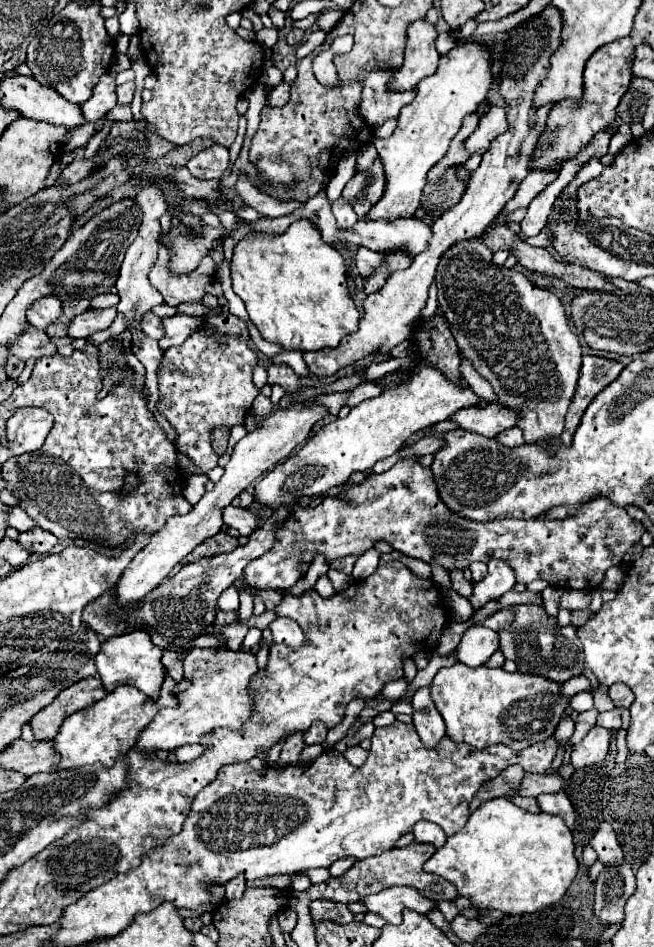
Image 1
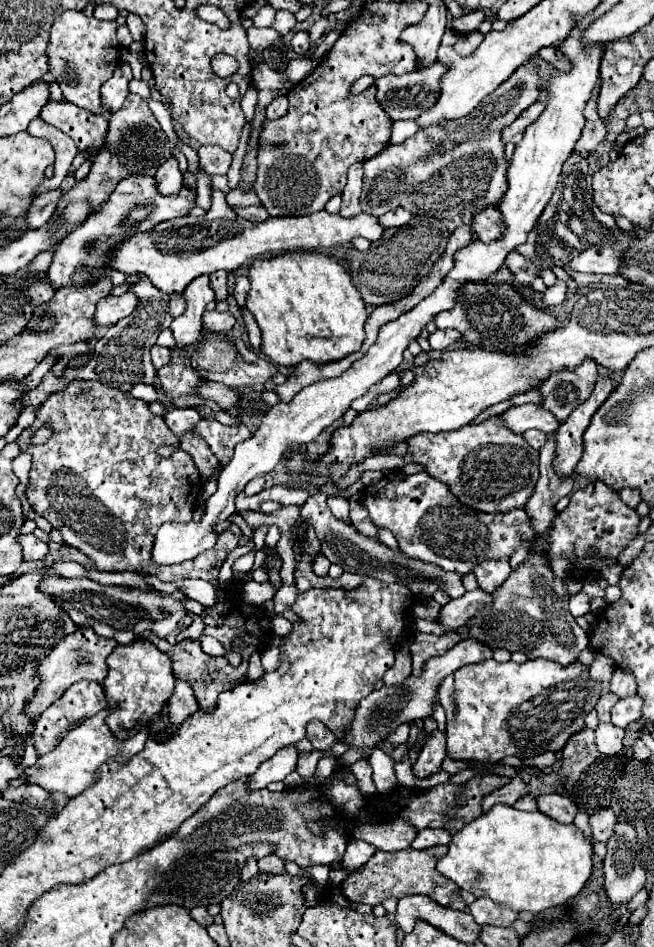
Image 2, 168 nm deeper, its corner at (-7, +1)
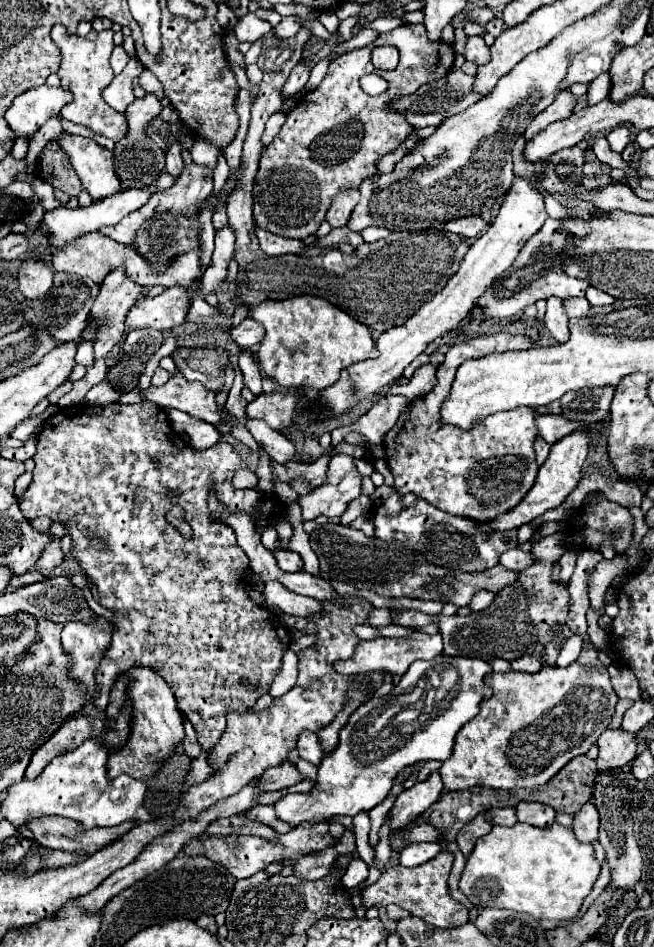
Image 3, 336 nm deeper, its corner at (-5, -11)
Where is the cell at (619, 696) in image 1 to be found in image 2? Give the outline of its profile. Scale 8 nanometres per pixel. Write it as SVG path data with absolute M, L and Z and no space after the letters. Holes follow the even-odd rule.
M617 668L611 680L611 692L617 694L619 698L625 696L635 696L637 694L637 684L635 684L635 676L631 672L625 672L623 668Z

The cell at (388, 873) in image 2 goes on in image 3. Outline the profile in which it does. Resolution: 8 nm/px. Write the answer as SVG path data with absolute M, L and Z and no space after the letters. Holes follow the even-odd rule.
M443 850L443 852L439 852L439 856L435 856L433 860L425 862L421 866L415 866L415 868L405 868L405 866L389 868L387 872L381 874L381 878L373 886L367 886L361 892L363 906L371 908L371 906L397 904L399 908L411 912L413 916L425 920L427 924L433 924L433 926L439 926L439 928L463 926L469 920L469 912L461 902L457 902L449 894L447 878L449 878L451 866L453 866L453 854Z

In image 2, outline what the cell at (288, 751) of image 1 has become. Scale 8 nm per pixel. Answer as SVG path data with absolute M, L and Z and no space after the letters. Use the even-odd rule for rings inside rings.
M293 744L289 748L281 748L281 752L277 752L273 758L265 760L259 766L259 770L249 780L249 788L259 790L259 788L265 788L271 782L283 780L287 774L291 774L295 770L297 758L299 758L299 752Z

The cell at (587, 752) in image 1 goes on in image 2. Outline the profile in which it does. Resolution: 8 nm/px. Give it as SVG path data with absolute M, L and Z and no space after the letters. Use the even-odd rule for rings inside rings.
M599 724L595 730L595 744L603 756L615 756L623 750L623 728L613 724Z

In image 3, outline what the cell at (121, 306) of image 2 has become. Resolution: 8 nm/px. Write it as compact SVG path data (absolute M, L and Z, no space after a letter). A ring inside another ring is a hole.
M167 288L157 298L145 298L137 306L131 308L127 316L129 328L155 328L155 330L171 330L181 326L191 308L191 294L183 292L183 288Z

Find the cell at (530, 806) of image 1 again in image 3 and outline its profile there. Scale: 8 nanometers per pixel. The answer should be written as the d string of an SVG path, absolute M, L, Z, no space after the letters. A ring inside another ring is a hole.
M493 808L487 812L487 820L493 826L513 826L517 822L515 808Z

